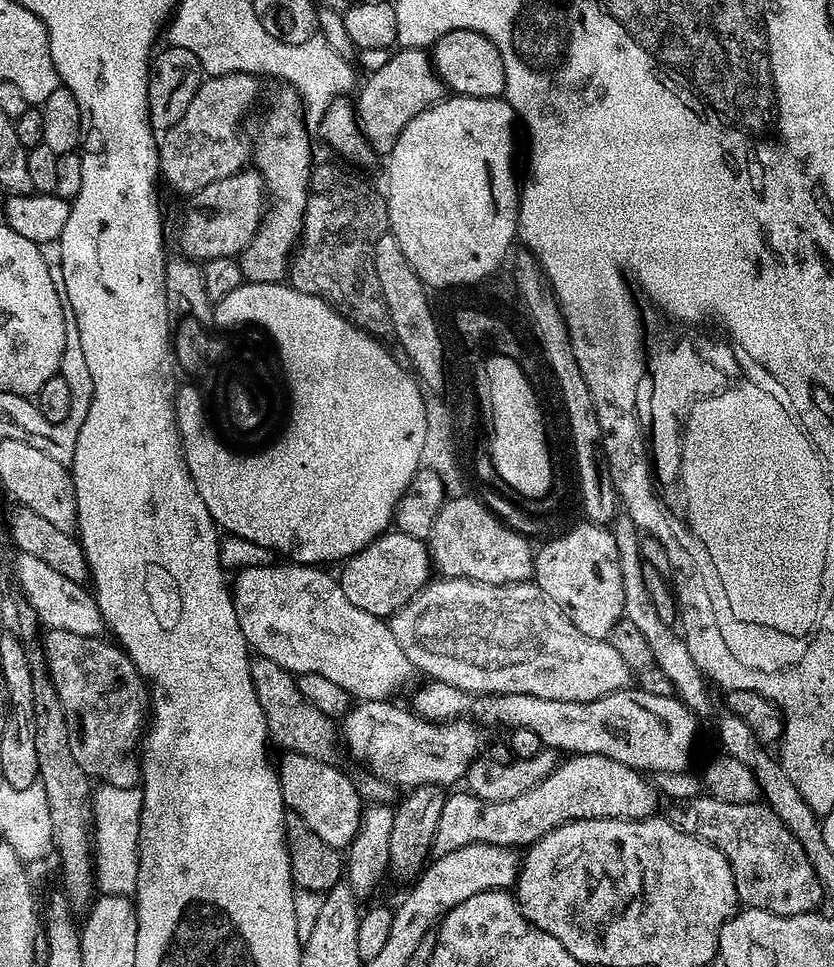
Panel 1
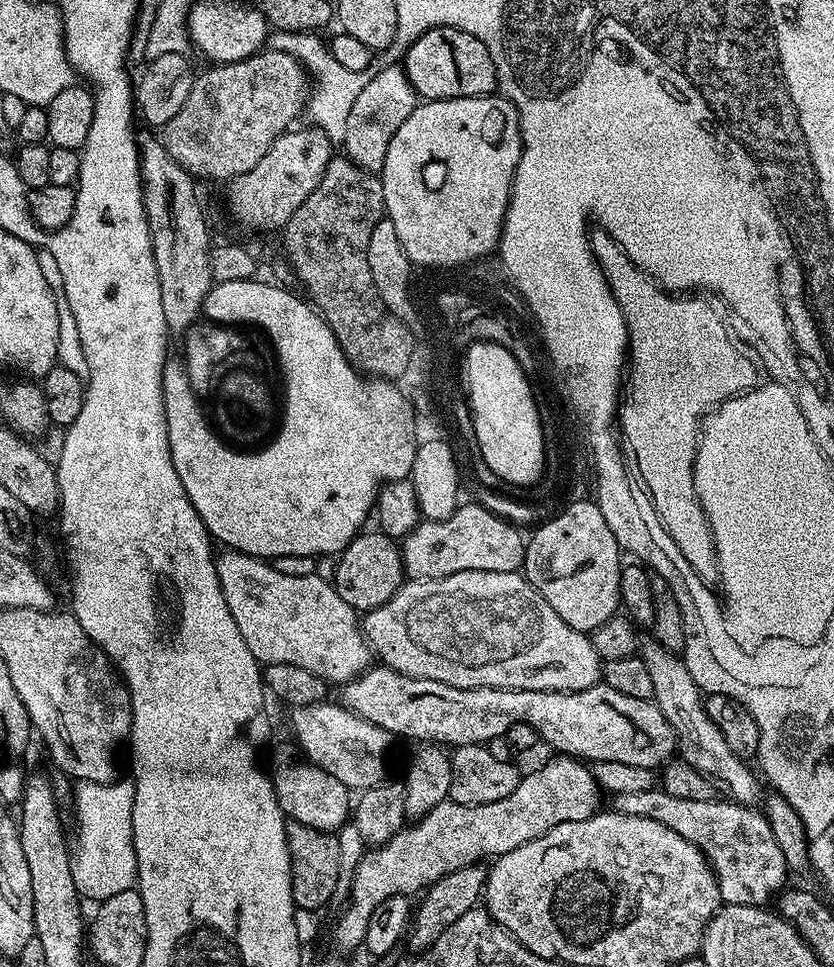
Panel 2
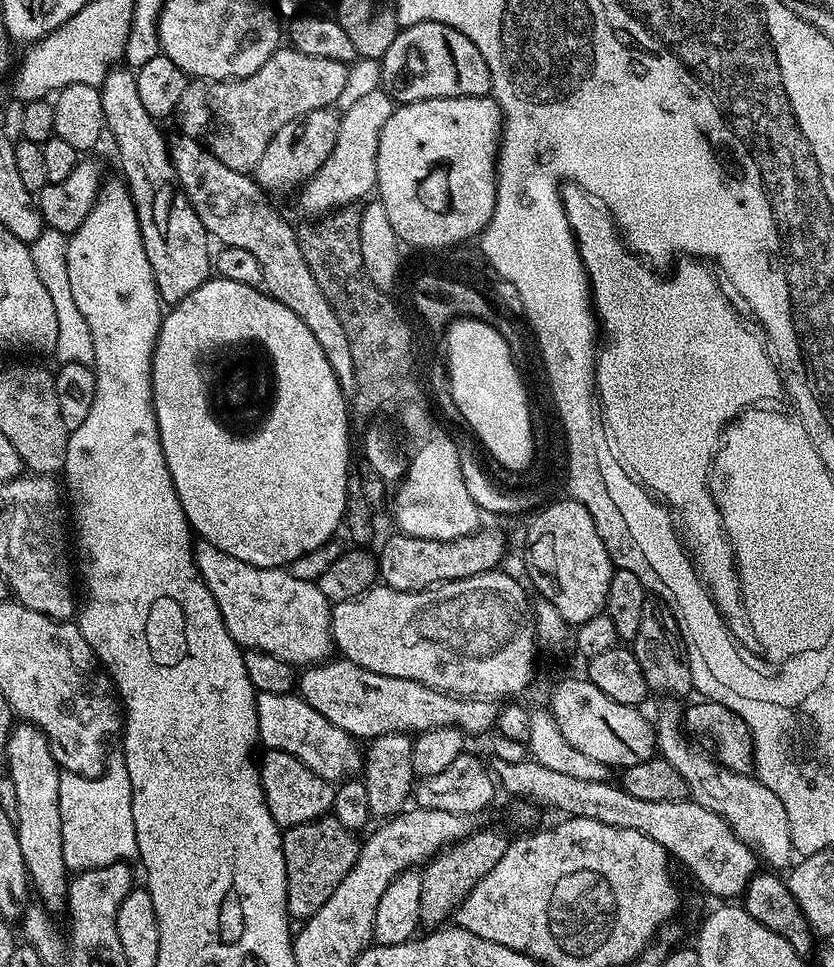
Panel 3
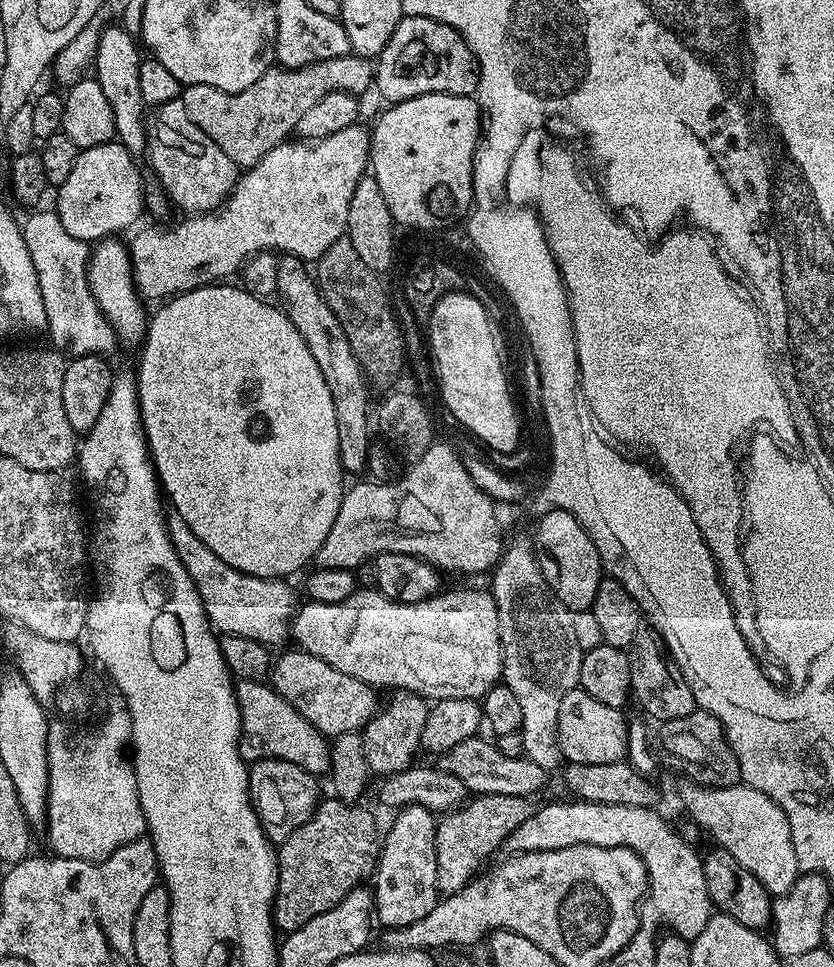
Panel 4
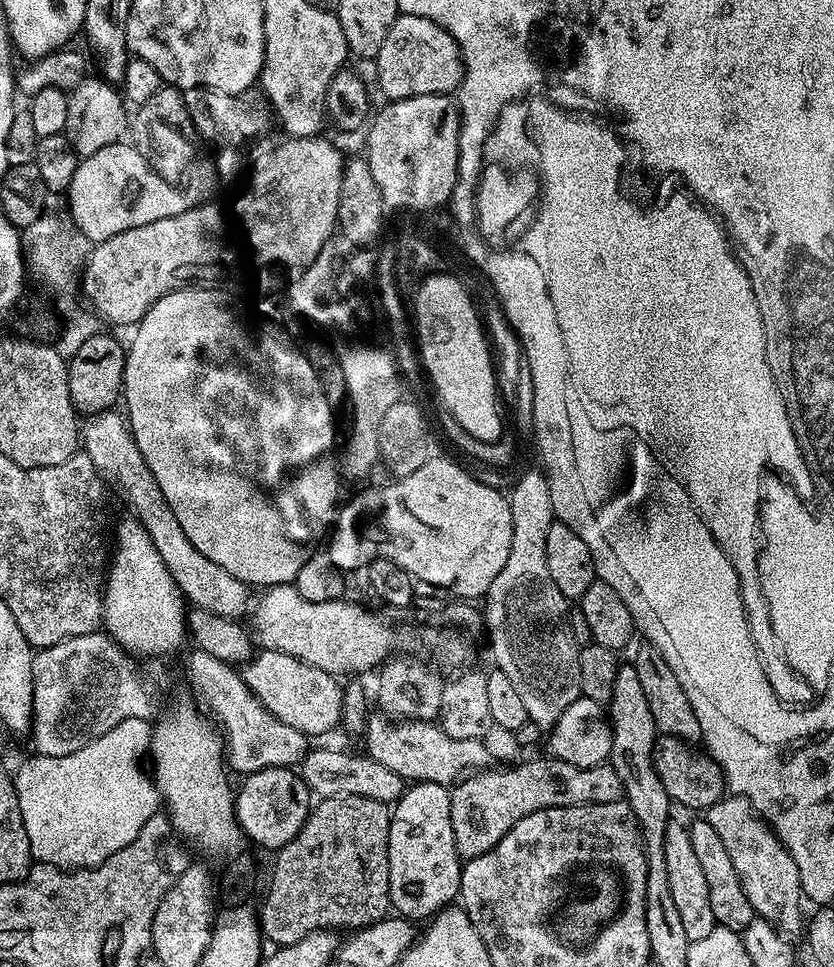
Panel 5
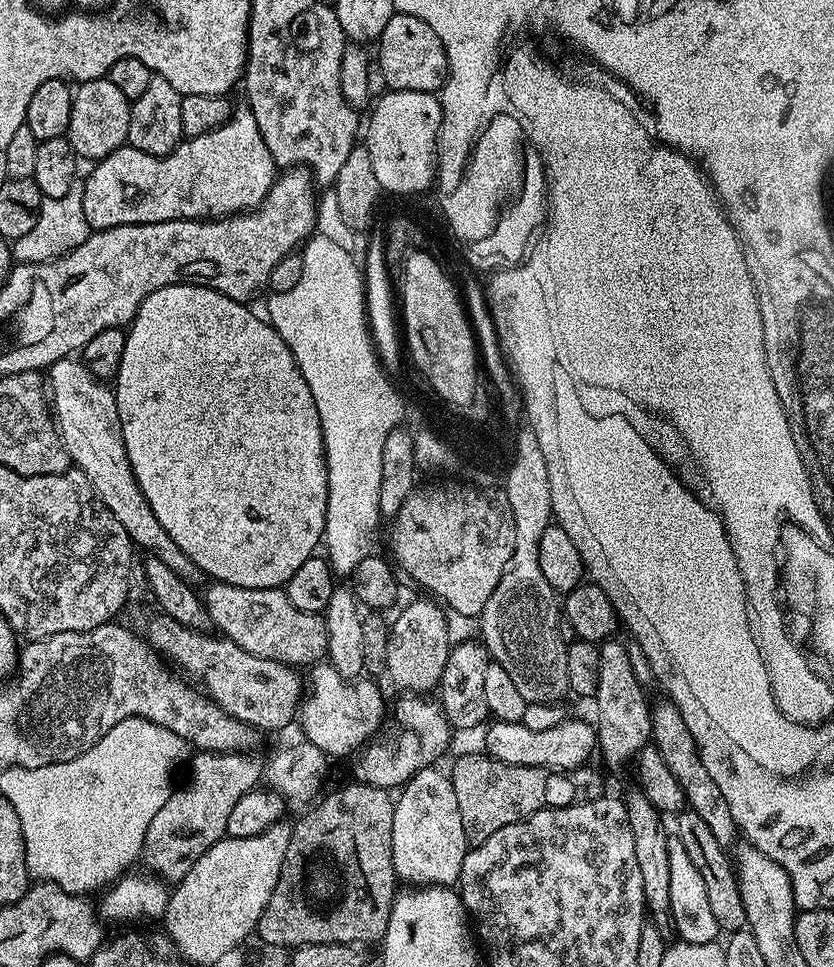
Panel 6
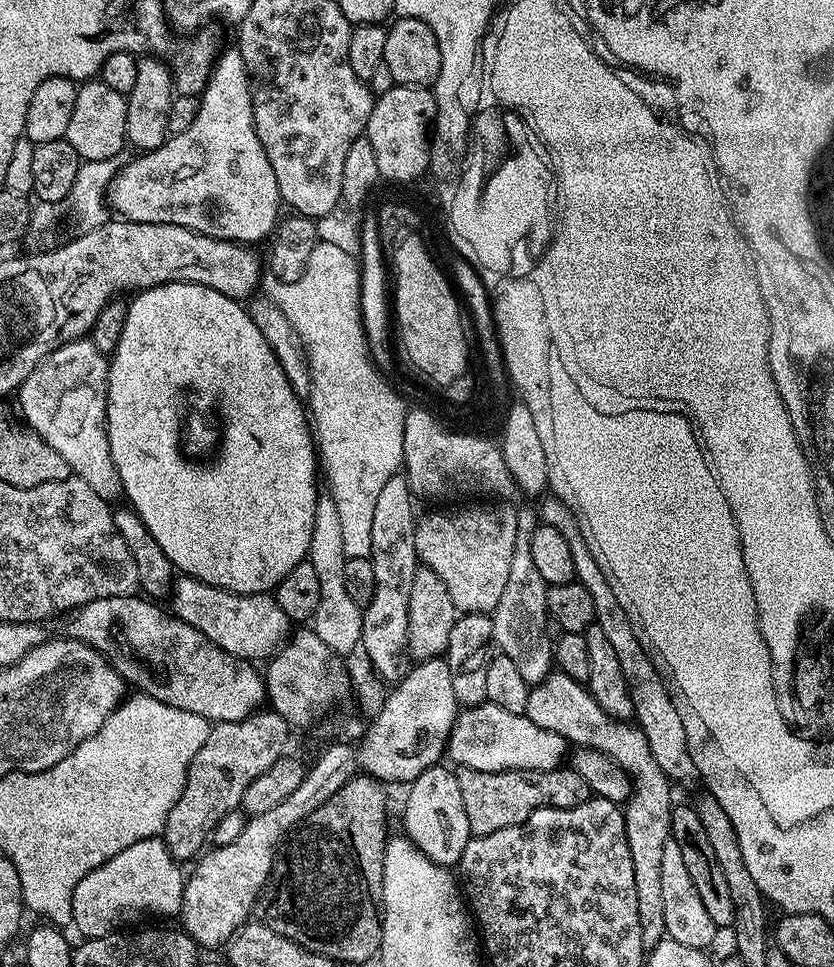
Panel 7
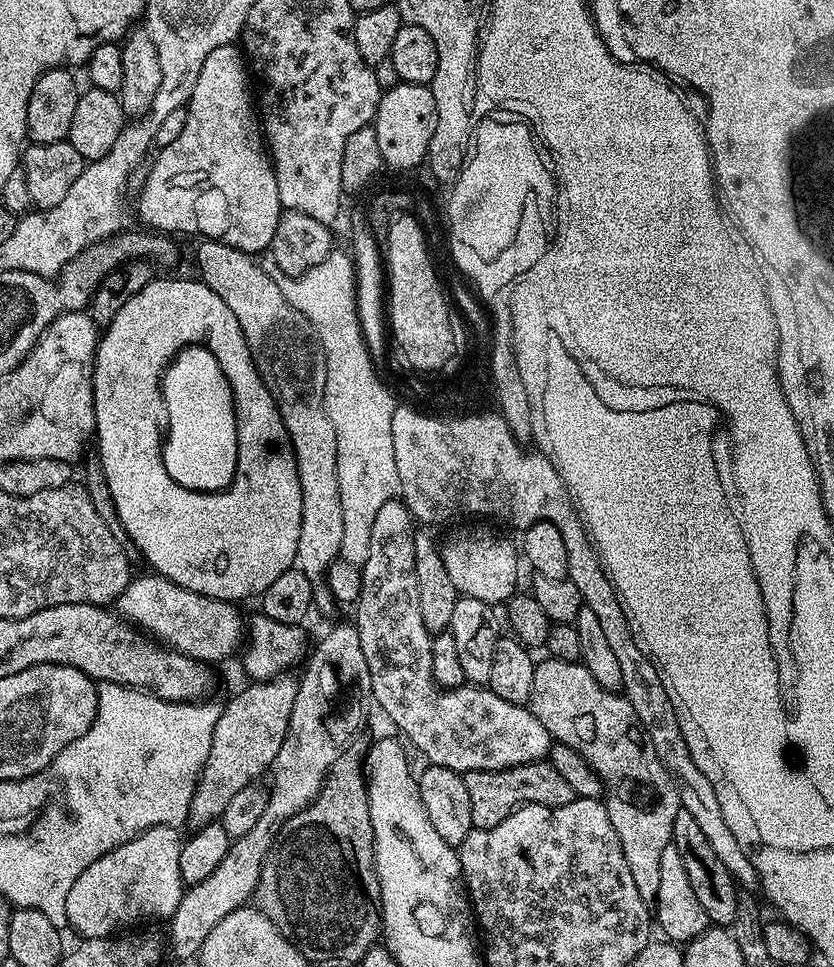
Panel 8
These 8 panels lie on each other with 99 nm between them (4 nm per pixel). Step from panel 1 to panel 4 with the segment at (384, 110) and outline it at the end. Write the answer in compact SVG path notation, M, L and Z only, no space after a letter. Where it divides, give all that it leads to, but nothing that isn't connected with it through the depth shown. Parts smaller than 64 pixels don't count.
M357 122L346 126L346 130L338 130L338 134L330 134L321 140L311 142L285 142L274 146L270 154L263 156L253 168L247 169L236 182L236 188L229 194L227 200L216 209L215 212L202 212L199 214L189 215L184 218L181 224L176 224L173 228L148 228L145 232L137 234L133 240L130 240L130 255L132 257L132 280L136 284L136 290L140 293L145 301L156 300L163 301L165 298L171 298L179 293L188 292L192 288L202 288L206 282L224 282L241 271L245 260L249 256L259 252L275 252L285 256L297 256L299 260L305 262L316 262L320 256L326 254L327 250L334 242L338 241L345 235L348 226L348 215L350 214L350 198L354 198L354 190L358 182L369 171L370 157L372 155L372 137L369 129L363 123Z

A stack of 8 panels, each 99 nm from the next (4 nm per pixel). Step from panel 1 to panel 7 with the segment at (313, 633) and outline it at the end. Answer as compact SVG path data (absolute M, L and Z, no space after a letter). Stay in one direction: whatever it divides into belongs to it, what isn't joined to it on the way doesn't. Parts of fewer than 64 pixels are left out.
M91 338L71 340L58 346L20 383L14 400L20 403L23 423L37 432L46 443L54 446L70 466L72 475L82 478L102 499L116 502L122 489L108 441L108 365L109 357L94 346Z

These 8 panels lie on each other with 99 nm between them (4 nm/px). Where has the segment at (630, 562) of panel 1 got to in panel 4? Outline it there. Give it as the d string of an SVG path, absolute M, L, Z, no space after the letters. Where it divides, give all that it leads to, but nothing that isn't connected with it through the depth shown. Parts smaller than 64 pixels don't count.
M681 779L680 800L692 820L700 828L705 828L716 839L719 847L725 848L768 892L775 898L786 896L794 882L802 875L798 866L798 854L794 854L794 838L790 838L790 822L774 802L762 790L754 790L749 784L739 783L725 788L708 788L695 780Z

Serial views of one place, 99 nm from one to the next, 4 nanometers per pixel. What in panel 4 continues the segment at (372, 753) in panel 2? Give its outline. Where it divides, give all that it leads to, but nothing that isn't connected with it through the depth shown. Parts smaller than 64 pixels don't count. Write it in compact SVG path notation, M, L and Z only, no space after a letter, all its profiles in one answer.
M239 680L235 681L236 701L240 711L240 756L245 762L258 760L285 760L294 762L294 766L302 766L302 770L313 774L327 773L331 769L331 747L329 741L286 698L276 693L276 689L261 681Z

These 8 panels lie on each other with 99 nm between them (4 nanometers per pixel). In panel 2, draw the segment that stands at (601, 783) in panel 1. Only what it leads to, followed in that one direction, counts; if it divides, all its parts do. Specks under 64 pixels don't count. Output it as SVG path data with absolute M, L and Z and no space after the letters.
M556 754L553 757L553 760L546 761L541 768L536 768L533 772L525 771L518 786L514 786L514 790L510 790L506 798L498 798L498 802L485 804L459 804L446 799L438 806L434 806L434 810L430 810L425 816L401 828L386 843L365 851L364 857L358 862L354 882L348 891L348 899L344 906L348 908L342 909L340 917L336 920L336 929L332 932L333 942L340 948L359 949L363 945L364 931L370 916L377 906L391 896L415 897L454 870L487 861L510 850L518 850L518 846L534 842L534 838L542 838L562 822L582 822L601 811L602 789L591 767L579 758L563 754Z

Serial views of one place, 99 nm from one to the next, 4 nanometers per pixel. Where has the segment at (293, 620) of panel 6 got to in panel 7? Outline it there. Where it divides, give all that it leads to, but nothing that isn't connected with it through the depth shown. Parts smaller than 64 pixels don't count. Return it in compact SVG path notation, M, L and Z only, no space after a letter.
M181 575L172 585L170 611L182 622L194 626L226 654L249 662L267 661L290 635L290 621L282 614L275 595L245 594L215 588L193 576Z

